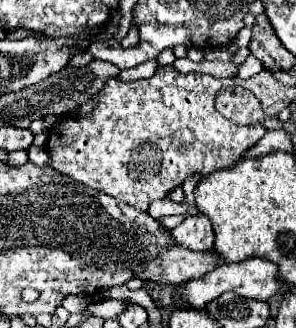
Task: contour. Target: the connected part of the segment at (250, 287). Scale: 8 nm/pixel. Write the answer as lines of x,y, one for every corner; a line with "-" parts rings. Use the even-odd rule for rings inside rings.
250,258
250,260
242,260
238,264
218,264
212,272
208,272
206,276
202,278
194,278
186,284
182,284
178,288
178,298
186,304
186,308
204,308
206,302
218,298
222,292
236,292
240,294
242,298
254,298
254,300
268,300
276,294
276,290
280,288
280,280
276,278
276,266
268,260
262,260
262,258

